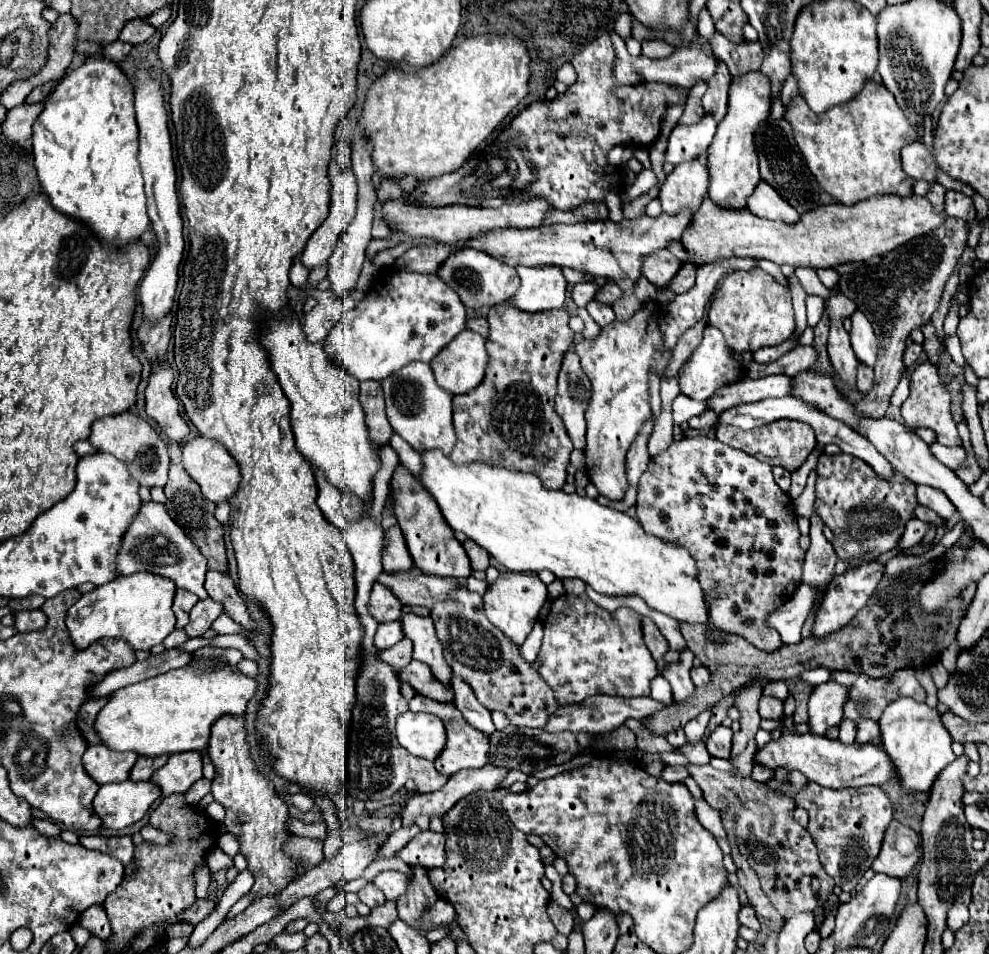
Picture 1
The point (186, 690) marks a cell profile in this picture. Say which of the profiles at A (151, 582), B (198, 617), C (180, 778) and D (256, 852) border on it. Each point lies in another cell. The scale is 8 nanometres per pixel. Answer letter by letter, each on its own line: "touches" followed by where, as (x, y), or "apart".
A: apart
B: apart
C: touches (186, 751)
D: touches (215, 722)

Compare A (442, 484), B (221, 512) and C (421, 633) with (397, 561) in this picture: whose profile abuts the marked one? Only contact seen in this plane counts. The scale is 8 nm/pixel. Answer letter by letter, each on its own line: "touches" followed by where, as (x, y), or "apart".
A: apart
B: apart
C: apart

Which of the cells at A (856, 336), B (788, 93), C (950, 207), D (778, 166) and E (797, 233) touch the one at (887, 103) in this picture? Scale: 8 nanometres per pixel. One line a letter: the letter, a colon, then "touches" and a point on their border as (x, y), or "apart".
A: apart
B: touches (790, 102)
C: apart
D: touches (802, 153)
E: touches (874, 195)

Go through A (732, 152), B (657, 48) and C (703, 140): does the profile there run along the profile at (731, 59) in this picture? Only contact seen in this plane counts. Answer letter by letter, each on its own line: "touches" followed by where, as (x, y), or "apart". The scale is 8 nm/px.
A: touches (745, 73)
B: apart
C: apart

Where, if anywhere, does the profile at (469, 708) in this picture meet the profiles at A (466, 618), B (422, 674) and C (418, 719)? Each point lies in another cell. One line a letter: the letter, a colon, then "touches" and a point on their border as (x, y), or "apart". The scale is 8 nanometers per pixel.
A: touches (473, 691)
B: touches (454, 692)
C: apart

